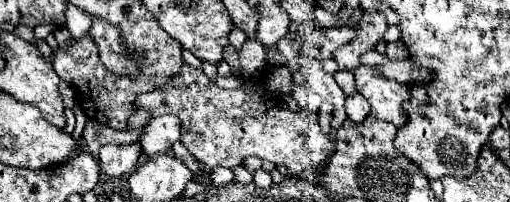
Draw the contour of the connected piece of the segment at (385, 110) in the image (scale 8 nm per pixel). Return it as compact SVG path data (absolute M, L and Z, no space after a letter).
M355 68L357 92L367 98L371 104L371 116L391 122L395 126L403 126L405 114L401 104L407 98L407 86L395 80L385 80L373 74L373 68Z

